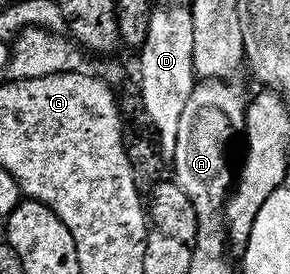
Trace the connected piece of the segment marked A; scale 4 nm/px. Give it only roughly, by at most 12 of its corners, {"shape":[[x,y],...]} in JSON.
{"shape":[[202,81],[180,117],[173,182],[196,205],[226,187],[248,99]]}

